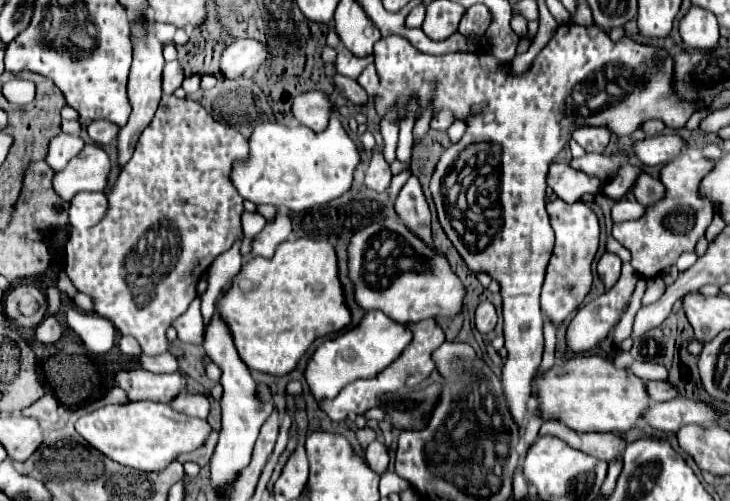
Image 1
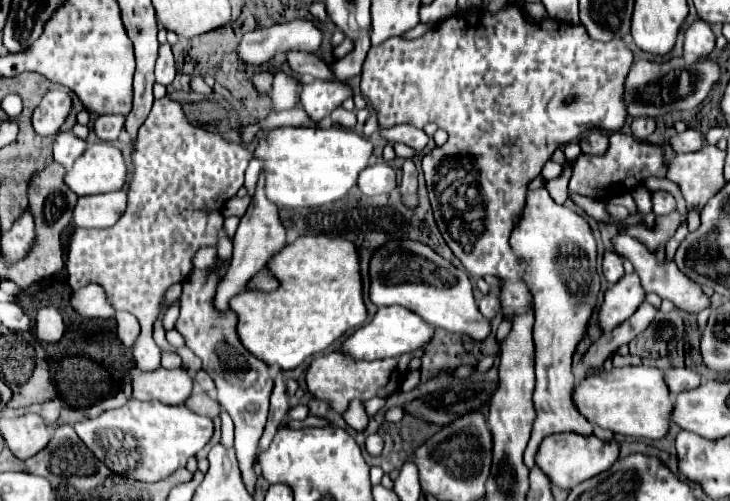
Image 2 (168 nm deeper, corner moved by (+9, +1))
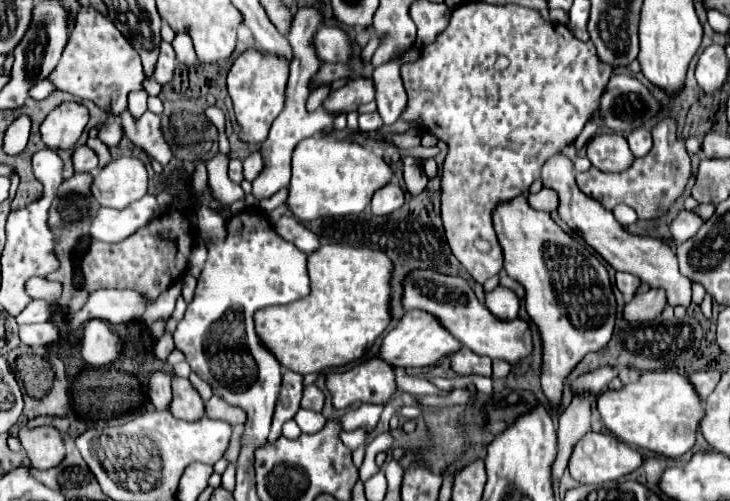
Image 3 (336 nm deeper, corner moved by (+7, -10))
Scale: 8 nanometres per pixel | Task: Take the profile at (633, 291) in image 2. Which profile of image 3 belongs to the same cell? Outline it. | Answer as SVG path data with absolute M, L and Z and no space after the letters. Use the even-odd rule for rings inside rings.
M651 288L645 294L637 294L633 298L633 302L629 302L623 310L623 318L627 322L649 322L653 318L657 318L663 308L667 306L667 298L665 298L665 290L663 288Z

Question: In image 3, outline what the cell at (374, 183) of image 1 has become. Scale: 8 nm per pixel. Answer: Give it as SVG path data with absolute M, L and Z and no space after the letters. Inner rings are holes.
M391 182L375 192L375 196L371 200L371 210L375 216L389 216L395 210L399 210L403 206L403 202L405 202L405 192L401 190L399 184Z

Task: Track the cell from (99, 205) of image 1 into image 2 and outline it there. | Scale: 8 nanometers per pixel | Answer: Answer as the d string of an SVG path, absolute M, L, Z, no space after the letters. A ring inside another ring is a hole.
M115 191L115 193L79 197L73 209L75 225L87 229L89 227L101 229L115 225L115 221L123 215L125 209L125 193L127 191Z

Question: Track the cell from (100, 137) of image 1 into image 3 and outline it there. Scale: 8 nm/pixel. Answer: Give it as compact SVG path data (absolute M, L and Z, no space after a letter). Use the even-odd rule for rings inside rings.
M111 120L111 122L107 122L107 124L103 124L101 128L99 128L99 138L109 146L109 148L113 148L113 146L117 146L119 144L119 140L121 140L121 126L119 126L119 122L117 120Z

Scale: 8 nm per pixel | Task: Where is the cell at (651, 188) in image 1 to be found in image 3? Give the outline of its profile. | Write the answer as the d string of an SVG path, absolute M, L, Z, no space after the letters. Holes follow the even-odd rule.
M681 212L681 214L677 216L677 220L673 220L673 224L671 224L671 234L673 234L675 242L681 244L681 242L693 238L693 236L699 232L699 228L703 226L703 222L705 222L705 220L699 218L697 214Z

